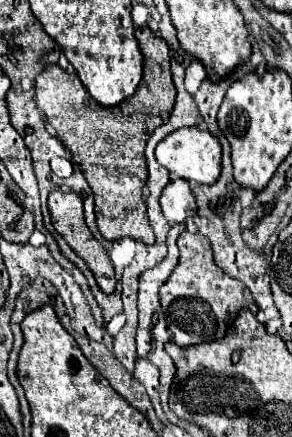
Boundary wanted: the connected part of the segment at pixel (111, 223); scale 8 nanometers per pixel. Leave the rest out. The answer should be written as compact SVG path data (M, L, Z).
M136 28L136 40L138 46L142 50L144 56L144 76L136 88L136 92L126 98L122 104L118 106L102 106L98 104L88 90L82 86L80 78L76 74L70 74L66 70L62 70L56 64L48 64L42 74L36 78L36 104L40 108L40 112L44 114L44 118L48 120L48 124L56 130L56 136L60 138L60 142L72 152L72 156L76 156L78 166L86 178L86 182L92 188L94 194L94 202L96 202L96 224L100 234L106 240L118 240L118 238L134 238L134 240L142 240L152 244L154 242L154 232L150 228L148 216L146 216L146 206L142 200L142 188L146 184L146 160L144 160L144 144L148 140L148 136L162 126L168 116L170 110L174 106L174 84L172 84L172 76L170 76L170 50L168 44L158 38L156 34L152 34L150 28Z

